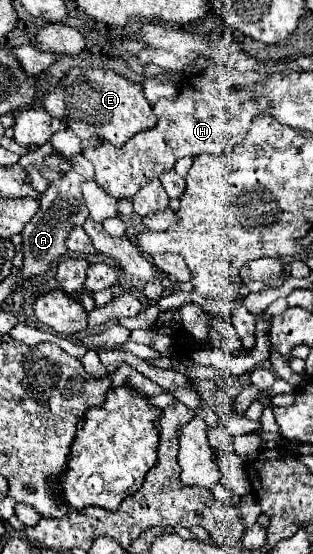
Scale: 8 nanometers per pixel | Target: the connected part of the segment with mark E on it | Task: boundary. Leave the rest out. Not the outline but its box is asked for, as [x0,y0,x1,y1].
[41,69,157,147]

